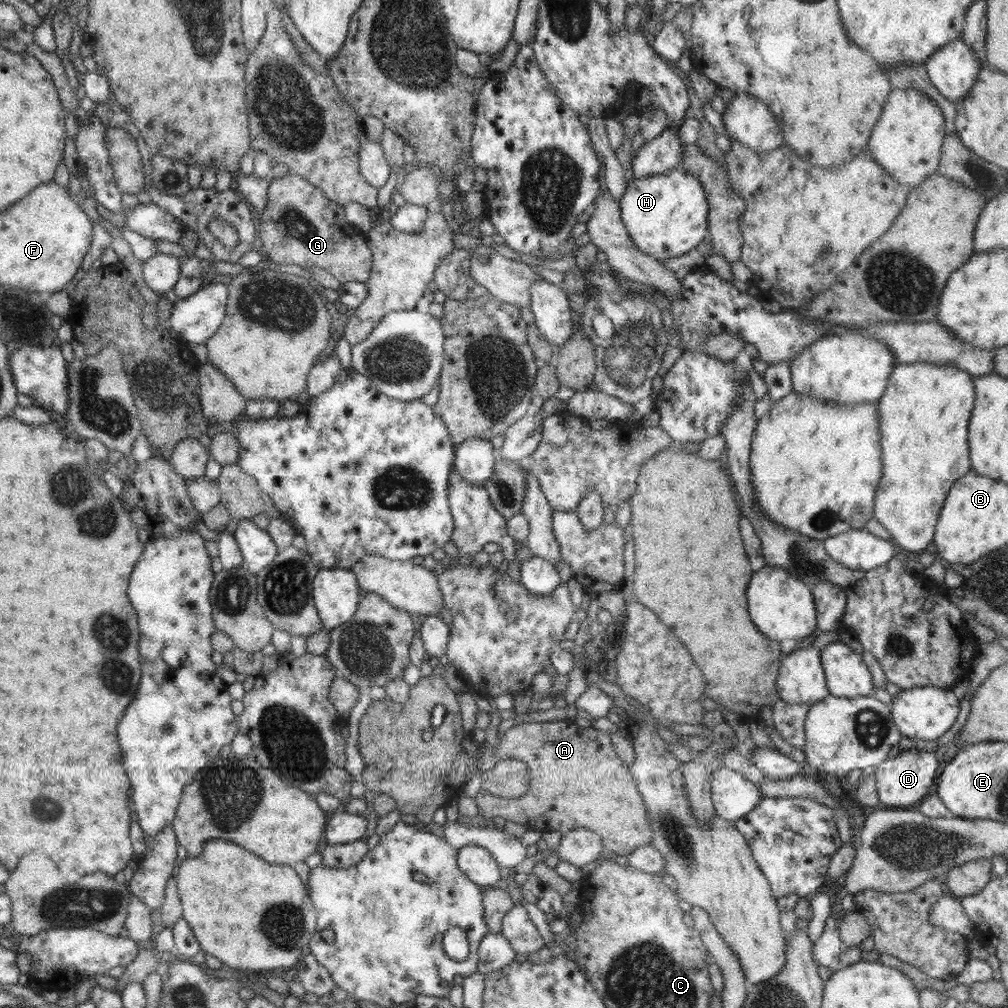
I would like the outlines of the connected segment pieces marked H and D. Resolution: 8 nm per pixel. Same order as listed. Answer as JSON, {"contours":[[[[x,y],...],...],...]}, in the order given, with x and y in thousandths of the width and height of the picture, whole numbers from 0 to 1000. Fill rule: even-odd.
{"contours":[[[[675,166],[623,180],[614,206],[629,245],[653,258],[677,254],[690,247],[702,231],[704,203],[700,199],[698,185],[687,172],[679,172]]],[[[905,742],[892,746],[887,752],[879,753],[866,766],[872,796],[885,800],[885,802],[889,802],[889,800],[909,801],[909,798],[921,788],[923,780],[927,778],[927,772],[931,766],[931,754],[927,746],[917,746],[917,744]]]]}

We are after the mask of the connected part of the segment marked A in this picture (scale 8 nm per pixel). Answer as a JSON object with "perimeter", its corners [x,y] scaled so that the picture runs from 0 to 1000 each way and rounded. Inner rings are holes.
{"perimeter":[[[560,715],[514,718],[502,724],[500,730],[496,732],[494,742],[489,742],[487,739],[482,741],[482,746],[477,750],[480,765],[484,765],[485,752],[488,754],[512,752],[521,756],[527,767],[526,782],[518,791],[508,793],[489,790],[477,784],[472,792],[469,792],[474,800],[474,809],[484,813],[498,810],[502,814],[507,813],[538,826],[554,823],[560,827],[570,821],[583,821],[596,829],[602,845],[615,849],[622,849],[630,841],[646,837],[647,823],[645,823],[641,800],[624,765],[624,759],[611,749],[603,726],[590,724],[586,719],[565,719],[561,718]]]}

